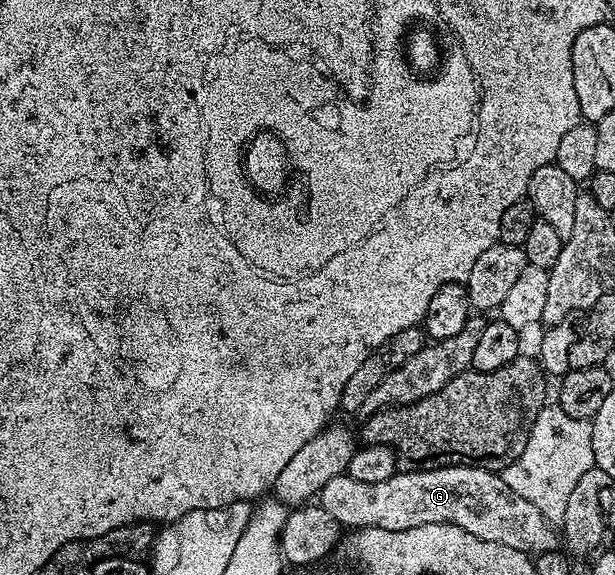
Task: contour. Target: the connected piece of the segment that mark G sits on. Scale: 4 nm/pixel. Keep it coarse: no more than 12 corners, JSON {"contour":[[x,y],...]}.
{"contour":[[496,471],[331,478],[319,507],[346,529],[450,524],[530,554],[558,529]]}

